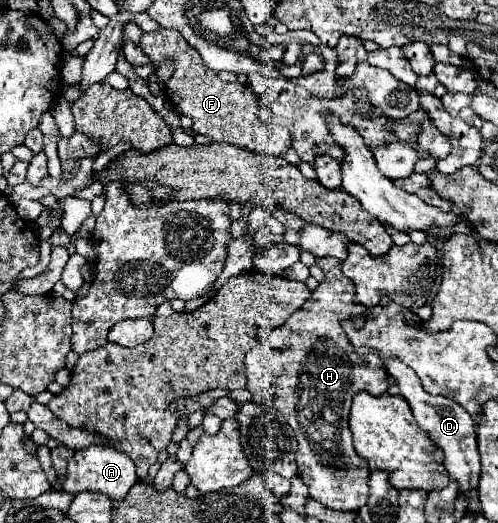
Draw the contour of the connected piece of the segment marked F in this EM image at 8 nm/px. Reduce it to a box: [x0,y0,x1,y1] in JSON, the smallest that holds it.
[140,29,290,155]

